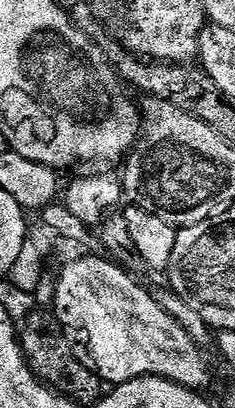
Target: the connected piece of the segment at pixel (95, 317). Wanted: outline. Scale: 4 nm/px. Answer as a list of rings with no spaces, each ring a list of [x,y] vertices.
[[[87,257],[91,259],[75,259],[72,263],[67,263],[63,267],[63,272],[58,272],[56,278],[56,295],[53,304],[53,313],[58,317],[64,328],[70,329],[72,332],[80,331],[87,338],[87,347],[91,350],[90,362],[93,364],[94,370],[100,379],[107,385],[118,385],[120,383],[128,383],[134,379],[142,379],[144,375],[156,375],[159,379],[168,379],[174,383],[180,383],[181,386],[189,388],[190,391],[202,392],[203,387],[207,387],[211,383],[211,367],[207,364],[207,359],[203,356],[204,348],[200,344],[193,341],[193,337],[189,337],[189,333],[185,333],[185,329],[181,329],[181,325],[177,325],[177,321],[173,321],[173,317],[169,317],[169,313],[165,313],[165,309],[161,309],[158,298],[154,294],[150,295],[143,287],[138,287],[136,276],[132,272],[124,271],[118,263],[111,262],[106,257]]]

